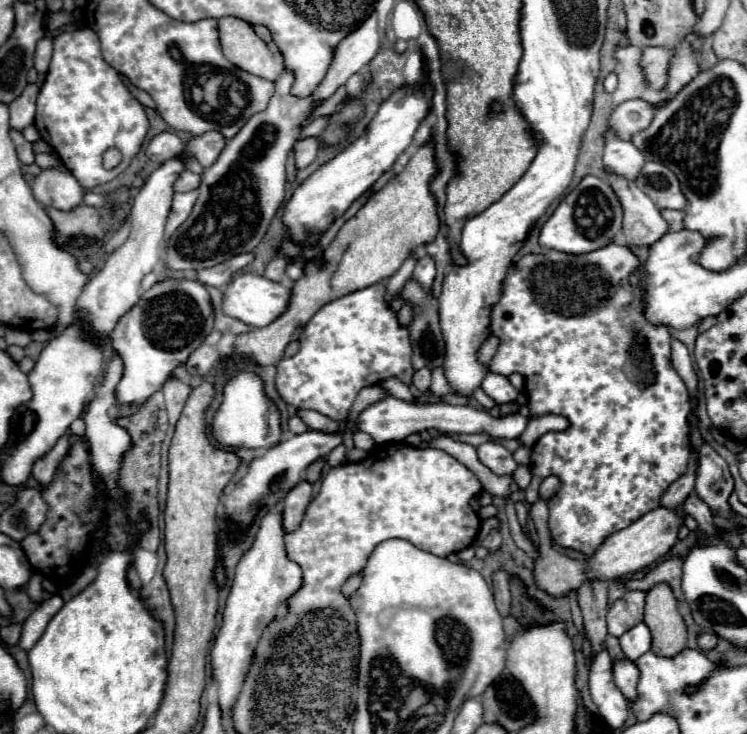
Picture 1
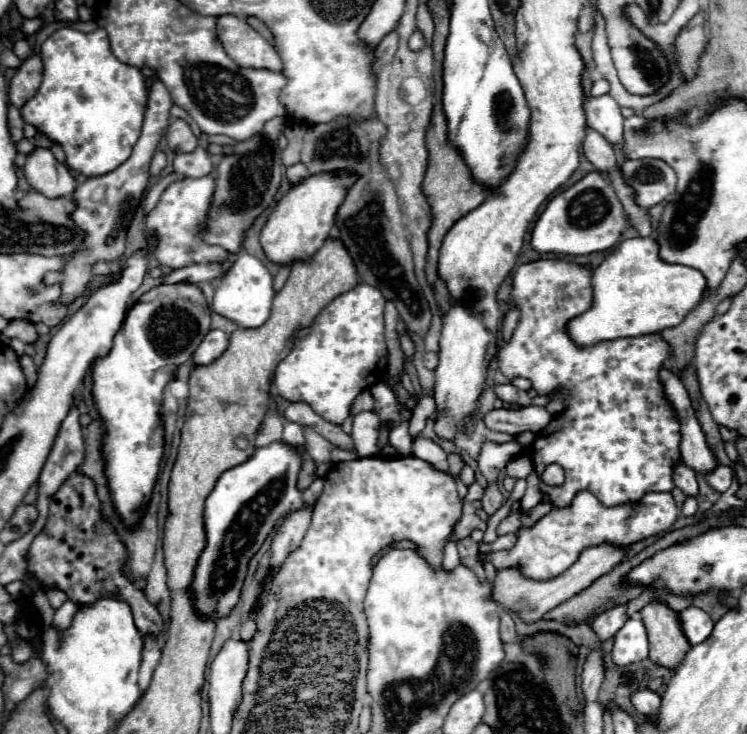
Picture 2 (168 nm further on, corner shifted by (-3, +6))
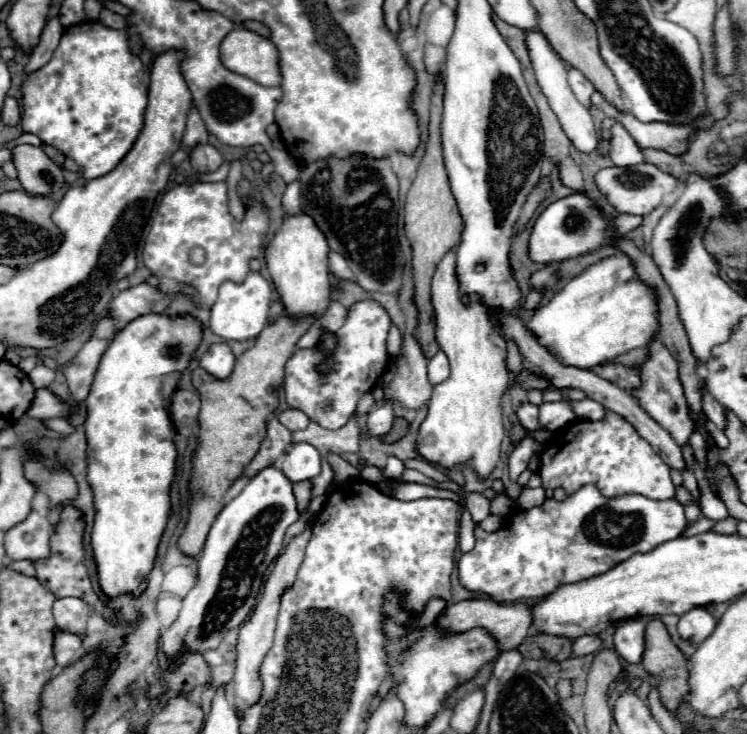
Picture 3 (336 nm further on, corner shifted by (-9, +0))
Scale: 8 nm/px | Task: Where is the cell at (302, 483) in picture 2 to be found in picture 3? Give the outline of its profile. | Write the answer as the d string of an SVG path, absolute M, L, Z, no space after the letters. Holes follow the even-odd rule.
M300 481L300 483L294 483L292 485L292 491L294 491L294 497L296 497L296 505L298 505L298 511L304 513L308 503L310 503L310 491L312 491L312 485L310 481Z

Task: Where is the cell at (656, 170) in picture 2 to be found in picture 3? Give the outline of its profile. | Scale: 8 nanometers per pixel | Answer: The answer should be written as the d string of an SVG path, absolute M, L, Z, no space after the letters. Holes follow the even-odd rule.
M650 163L602 169L596 173L594 183L618 213L632 213L632 215L648 215L654 207L662 203L662 197L666 193L678 187L678 181L674 177L668 177L668 173L656 169L656 165Z

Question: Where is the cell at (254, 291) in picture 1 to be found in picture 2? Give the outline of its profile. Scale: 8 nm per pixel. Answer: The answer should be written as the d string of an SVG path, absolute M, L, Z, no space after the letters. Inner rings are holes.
M244 251L238 253L236 263L230 267L230 271L220 279L220 285L214 293L212 309L230 321L238 323L240 327L260 327L270 317L270 305L274 299L274 281L264 263Z

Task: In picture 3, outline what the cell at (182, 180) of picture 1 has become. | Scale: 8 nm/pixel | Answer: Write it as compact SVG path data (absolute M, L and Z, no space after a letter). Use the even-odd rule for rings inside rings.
M196 145L190 151L190 163L198 173L216 171L222 165L222 161L224 161L222 155L212 145Z

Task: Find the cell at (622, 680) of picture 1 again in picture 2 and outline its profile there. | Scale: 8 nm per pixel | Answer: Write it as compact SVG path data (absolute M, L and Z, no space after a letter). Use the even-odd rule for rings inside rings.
M636 689L632 693L632 705L636 707L638 713L642 713L646 717L654 717L660 707L660 695L650 689Z

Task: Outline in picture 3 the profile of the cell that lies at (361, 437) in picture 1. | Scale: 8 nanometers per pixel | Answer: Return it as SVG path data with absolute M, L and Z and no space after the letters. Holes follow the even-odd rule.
M384 403L382 407L374 407L370 413L368 413L368 431L372 435L386 435L392 427L392 421L394 421L394 415L392 415L392 403Z

